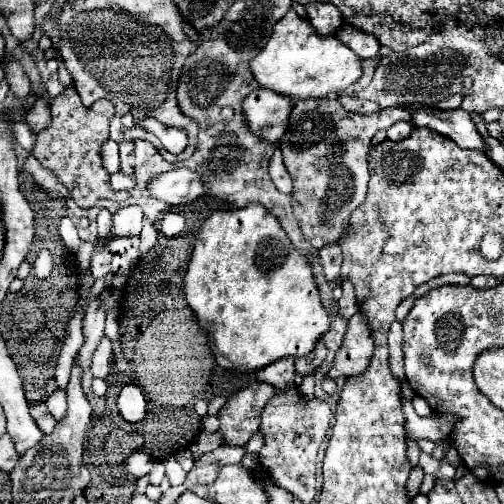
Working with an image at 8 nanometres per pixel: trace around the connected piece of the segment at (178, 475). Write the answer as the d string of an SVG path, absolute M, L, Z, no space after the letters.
M174 456L166 458L162 464L166 468L166 478L170 480L170 486L178 486L178 484L182 484L186 480L186 472L182 470L182 466L176 462Z

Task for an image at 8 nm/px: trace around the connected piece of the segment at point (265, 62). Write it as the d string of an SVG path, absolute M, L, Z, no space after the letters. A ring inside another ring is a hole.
M290 10L282 20L278 20L268 44L250 62L250 68L254 80L260 86L292 100L324 98L330 92L346 90L362 74L360 58L350 48L346 48L346 44L342 44L334 36L320 38L314 32L314 26L306 18L300 18L294 10Z

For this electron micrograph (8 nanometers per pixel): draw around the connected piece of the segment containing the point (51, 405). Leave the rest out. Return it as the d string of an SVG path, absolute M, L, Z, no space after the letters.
M56 390L56 392L52 392L50 396L48 396L48 400L46 400L46 406L48 406L48 412L56 418L56 420L60 420L64 414L66 414L66 396L64 396L64 390Z

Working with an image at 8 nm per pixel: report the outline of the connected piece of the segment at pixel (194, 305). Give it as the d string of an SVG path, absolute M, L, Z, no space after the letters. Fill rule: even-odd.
M260 204L210 214L196 236L192 258L184 274L184 296L208 336L216 362L240 372L264 368L286 356L298 358L308 354L330 324L308 258L292 246L278 220Z

